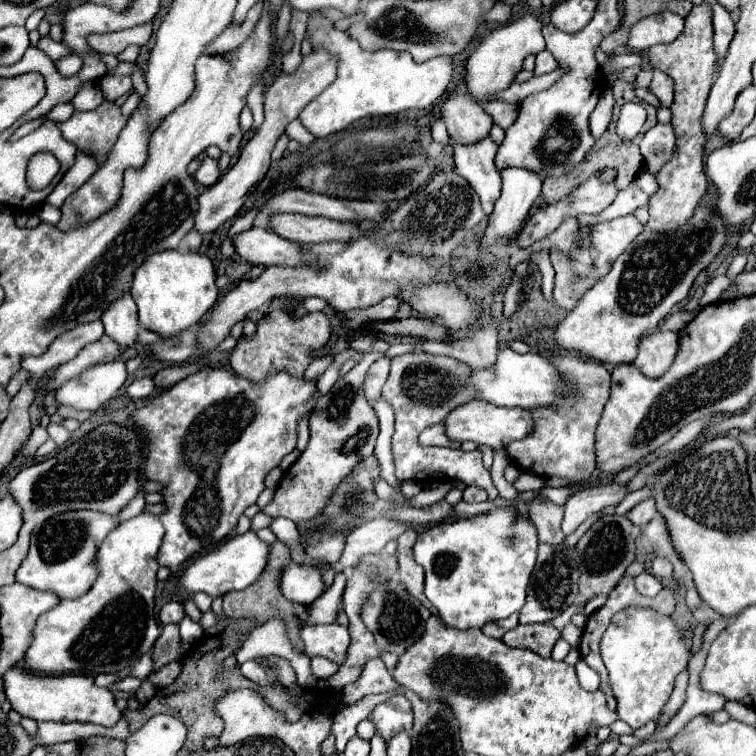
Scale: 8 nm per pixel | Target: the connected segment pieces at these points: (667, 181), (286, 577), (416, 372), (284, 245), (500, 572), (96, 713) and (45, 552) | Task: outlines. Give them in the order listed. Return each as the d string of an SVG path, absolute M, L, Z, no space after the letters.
M708 4L694 6L686 16L686 26L682 34L662 46L652 46L648 50L648 60L652 68L666 72L674 80L674 104L672 104L672 126L676 132L676 150L672 160L656 174L658 190L648 200L648 228L650 230L668 230L684 224L708 188L708 178L704 174L704 144L708 134L702 128L702 114L706 106L708 92L714 84L716 74L716 54L712 50L712 12Z
M288 564L284 572L280 572L280 592L284 592L286 600L298 604L312 604L322 592L322 574L312 564Z
M412 352L398 358L392 358L390 376L382 388L382 396L392 406L396 414L396 432L392 436L392 454L394 454L394 466L396 466L396 478L398 480L438 480L438 478L450 478L450 480L464 480L470 486L480 486L488 492L490 500L498 498L498 490L490 478L490 472L482 464L480 450L474 452L462 452L452 448L438 448L438 446L422 446L418 442L418 434L432 426L442 422L450 410L454 410L458 404L464 404L472 400L474 392L464 386L464 378L468 376L468 364L462 364L448 356L434 356L426 352Z
M250 228L246 232L234 234L232 246L236 254L246 260L248 264L264 264L264 266L278 266L278 264L292 264L298 266L306 260L314 260L304 252L304 248L294 246L292 242L280 238L274 232L264 228Z
M496 508L454 524L436 524L434 528L418 534L414 544L414 558L426 574L426 598L434 604L444 624L460 630L482 628L486 622L508 618L518 612L526 600L526 586L536 564L538 536L532 522L518 516L514 508Z
M12 666L4 674L4 694L16 712L36 722L92 722L112 728L122 718L122 710L114 704L114 694L108 688L96 686L94 676L86 674L40 676Z
M92 510L64 512L60 516L52 516L52 520L44 520L44 524L38 524L36 532L32 532L30 552L24 558L22 566L18 568L16 580L30 588L50 590L58 594L62 600L82 596L84 592L88 592L88 588L92 588L98 576L96 548L116 526L118 526L116 516Z

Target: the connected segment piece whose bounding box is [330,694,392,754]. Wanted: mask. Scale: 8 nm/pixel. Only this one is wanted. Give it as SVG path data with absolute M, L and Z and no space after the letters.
M378 694L378 696L366 696L360 702L342 708L340 712L336 712L334 720L332 720L332 730L330 734L336 738L336 752L342 754L346 742L356 734L356 726L358 722L366 720L370 716L370 712L382 704L384 700L388 700L392 694Z

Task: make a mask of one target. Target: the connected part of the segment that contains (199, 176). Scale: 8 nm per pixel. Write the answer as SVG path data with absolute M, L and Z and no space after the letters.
M206 156L206 158L202 160L200 170L194 174L194 178L196 178L200 184L204 184L204 186L212 186L212 184L220 178L220 174L222 174L222 172L220 172L220 168L218 168L218 160Z

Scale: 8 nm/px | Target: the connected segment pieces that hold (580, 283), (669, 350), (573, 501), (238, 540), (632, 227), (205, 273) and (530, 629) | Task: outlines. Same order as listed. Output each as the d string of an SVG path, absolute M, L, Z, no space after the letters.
M552 252L550 254L552 258L552 266L556 270L556 284L554 284L554 302L564 310L564 312L570 312L578 300L584 296L584 292L594 284L594 280L590 278L576 278L572 274L572 270L568 268L570 266L570 260L568 260L568 254L560 254L560 252Z
M674 332L650 334L642 338L634 364L644 376L658 378L670 368L676 348L678 348L678 334Z
M602 484L594 488L584 488L574 492L566 502L566 512L562 520L562 532L568 536L572 534L588 516L600 512L610 504L620 504L626 496L626 486L618 484Z
M254 532L236 534L230 540L216 546L214 550L210 550L208 554L188 562L178 576L178 590L188 596L192 596L196 592L206 592L212 598L224 596L230 590L244 590L252 582L256 582L258 576L262 574L262 570L266 566L268 550L270 550L268 544L258 540L258 536Z
M624 216L608 222L598 222L590 228L590 244L596 250L594 274L602 276L612 262L628 248L628 244L644 230L634 216Z
M192 250L154 252L152 256L148 256L148 260L144 260L144 266L136 270L130 288L134 302L138 306L140 324L148 330L162 334L164 338L172 338L182 330L198 324L218 298L214 280L216 272L212 260L202 252Z
M550 622L544 624L518 624L514 630L506 632L502 642L510 648L528 648L544 658L550 658L554 642L560 638L560 630L554 628Z

